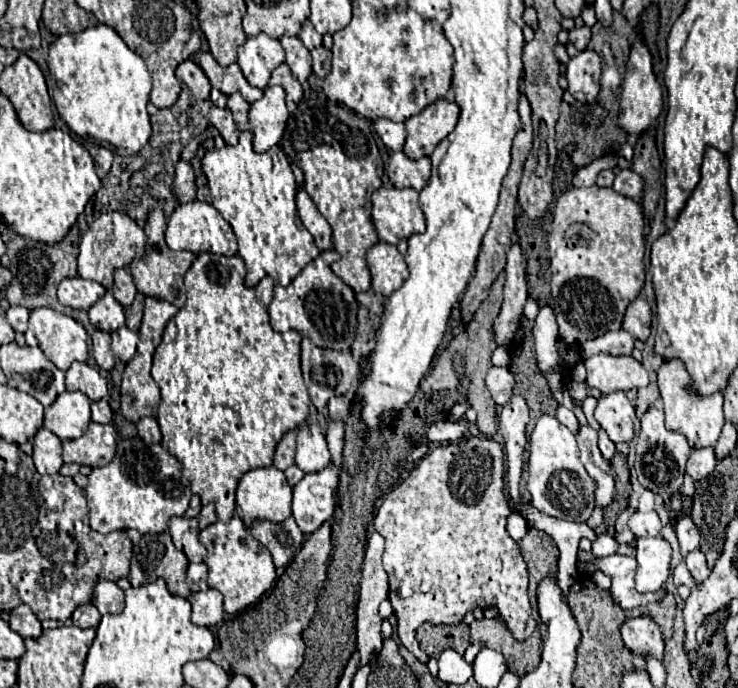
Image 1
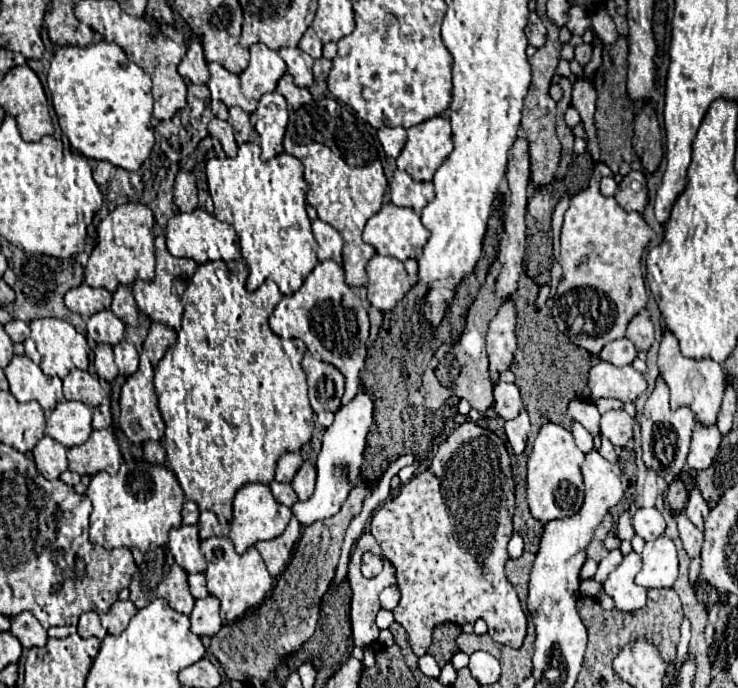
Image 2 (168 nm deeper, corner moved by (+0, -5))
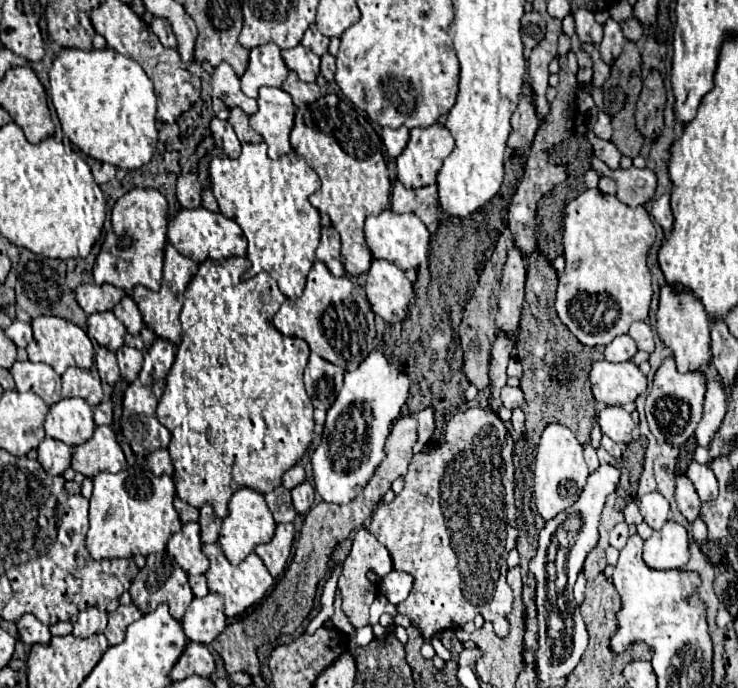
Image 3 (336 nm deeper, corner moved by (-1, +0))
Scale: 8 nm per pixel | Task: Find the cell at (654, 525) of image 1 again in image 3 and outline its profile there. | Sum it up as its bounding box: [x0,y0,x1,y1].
[638,491,670,529]

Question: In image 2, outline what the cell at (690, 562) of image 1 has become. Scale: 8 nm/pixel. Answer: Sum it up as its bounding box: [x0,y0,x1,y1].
[675,512,703,558]

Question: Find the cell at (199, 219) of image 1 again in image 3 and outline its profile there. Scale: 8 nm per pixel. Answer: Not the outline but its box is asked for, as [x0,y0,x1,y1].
[168,207,246,263]

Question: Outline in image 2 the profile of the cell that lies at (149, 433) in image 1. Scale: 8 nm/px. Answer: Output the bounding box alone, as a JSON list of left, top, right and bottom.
[143,442,165,464]

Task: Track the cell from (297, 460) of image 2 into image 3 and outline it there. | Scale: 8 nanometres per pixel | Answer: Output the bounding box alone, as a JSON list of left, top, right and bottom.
[282,463,306,489]

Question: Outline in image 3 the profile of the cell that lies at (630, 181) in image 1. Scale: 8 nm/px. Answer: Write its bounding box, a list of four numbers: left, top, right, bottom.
[606,169,656,207]

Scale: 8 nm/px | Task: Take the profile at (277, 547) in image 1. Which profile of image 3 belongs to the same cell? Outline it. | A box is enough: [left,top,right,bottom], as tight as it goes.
[254,523,294,577]

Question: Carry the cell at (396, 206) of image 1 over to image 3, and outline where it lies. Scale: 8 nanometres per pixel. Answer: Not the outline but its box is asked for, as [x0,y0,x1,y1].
[364,209,430,272]

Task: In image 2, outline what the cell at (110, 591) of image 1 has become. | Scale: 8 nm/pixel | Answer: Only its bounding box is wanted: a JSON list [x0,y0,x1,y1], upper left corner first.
[107,600,137,636]

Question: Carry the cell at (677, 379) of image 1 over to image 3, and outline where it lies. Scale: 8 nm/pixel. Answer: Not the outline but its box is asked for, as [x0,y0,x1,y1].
[658,285,712,373]

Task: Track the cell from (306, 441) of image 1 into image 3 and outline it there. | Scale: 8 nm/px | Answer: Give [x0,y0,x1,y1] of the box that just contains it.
[292,479,314,513]

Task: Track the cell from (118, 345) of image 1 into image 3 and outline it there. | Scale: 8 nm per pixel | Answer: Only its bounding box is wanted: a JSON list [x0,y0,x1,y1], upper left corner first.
[118,345,142,381]

